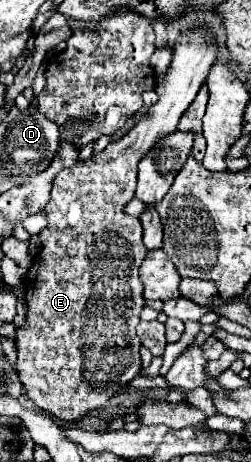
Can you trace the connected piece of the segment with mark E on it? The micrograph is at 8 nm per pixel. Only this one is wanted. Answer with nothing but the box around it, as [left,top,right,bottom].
[16,30,218,420]

